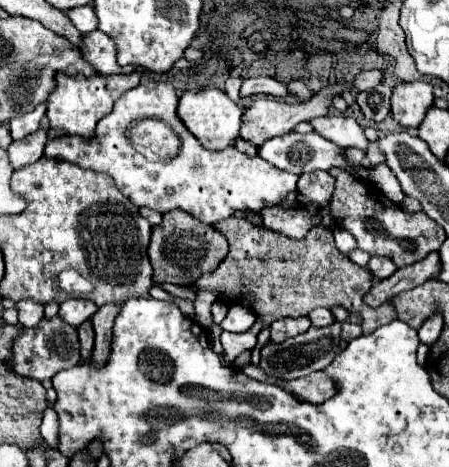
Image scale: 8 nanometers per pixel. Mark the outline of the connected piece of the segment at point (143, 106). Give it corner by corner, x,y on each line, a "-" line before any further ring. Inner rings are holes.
147,82
133,90
127,90
117,98
113,112
107,114
95,128
91,138
63,136
49,140
45,148
45,158
57,158
73,162
81,168
95,172
105,172
113,178
115,186
123,196
127,196
135,206
147,206
161,214
175,208
189,212
205,224
217,224
237,210
261,212
269,204
279,204
297,186
297,176
275,168
259,156
247,156
235,146
225,150
205,150
201,142
185,128
177,116
179,96
167,82
-
155,118
169,124
181,140
177,156
169,162
149,162
141,152
129,142
129,126
137,120

